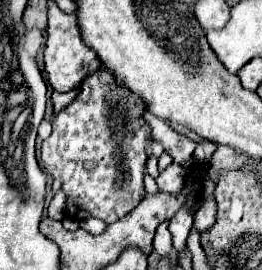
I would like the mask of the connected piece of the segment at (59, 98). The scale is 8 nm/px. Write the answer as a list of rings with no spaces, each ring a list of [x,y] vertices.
[[[73,89],[69,93],[57,93],[57,91],[53,91],[53,95],[51,95],[53,113],[57,115],[59,111],[63,111],[63,107],[67,107],[67,103],[71,103],[75,97],[77,97],[77,89]]]

